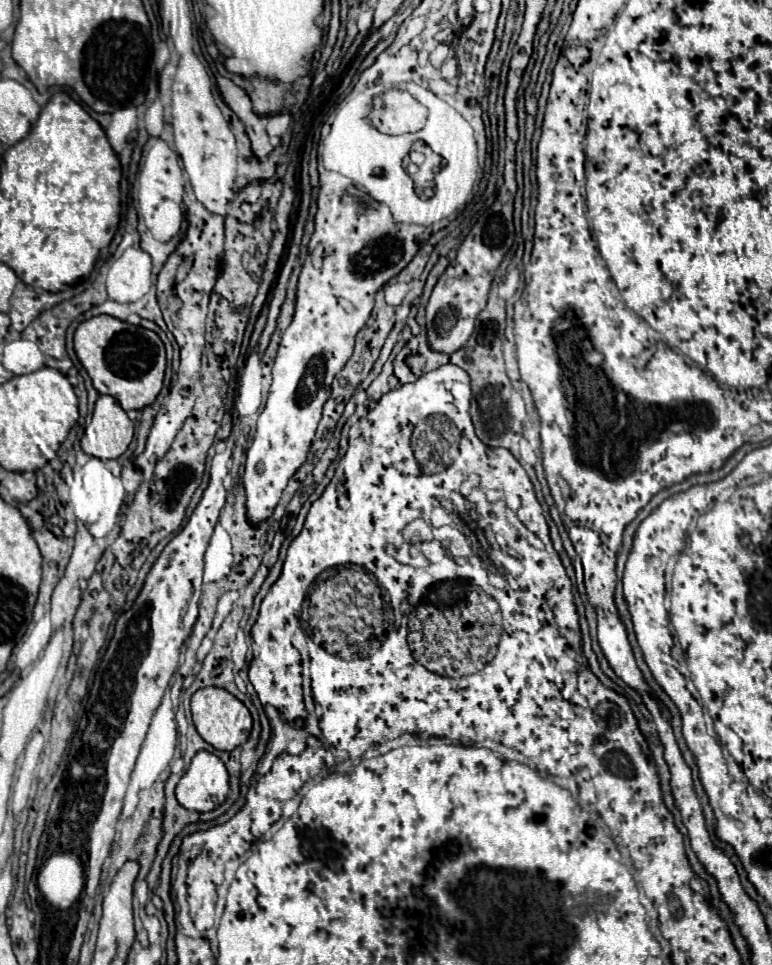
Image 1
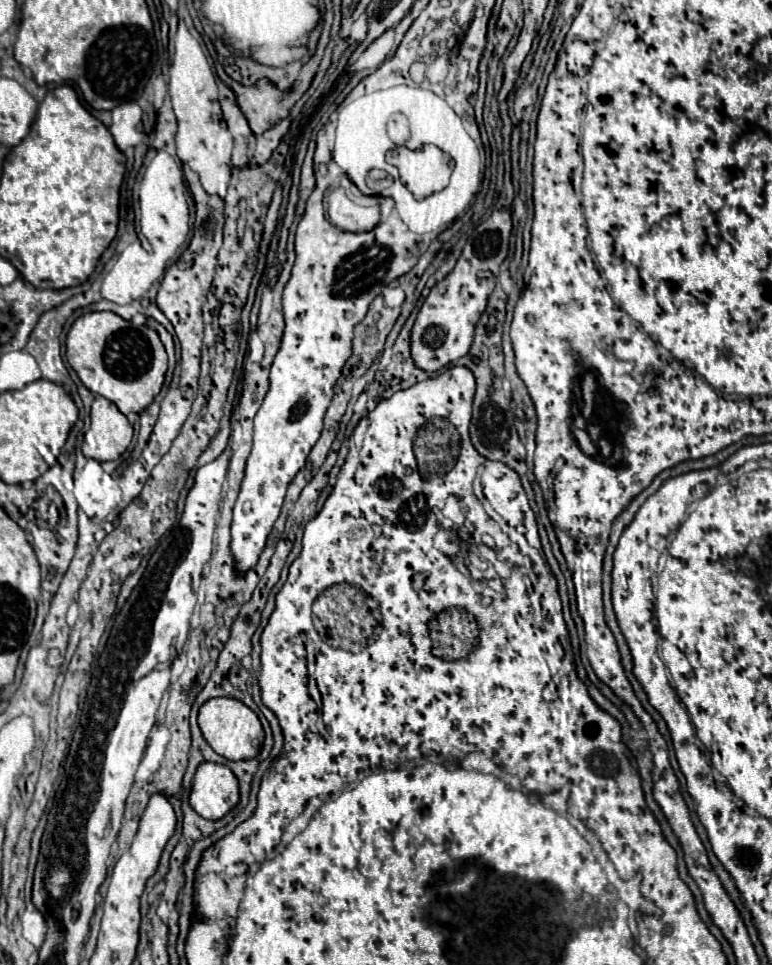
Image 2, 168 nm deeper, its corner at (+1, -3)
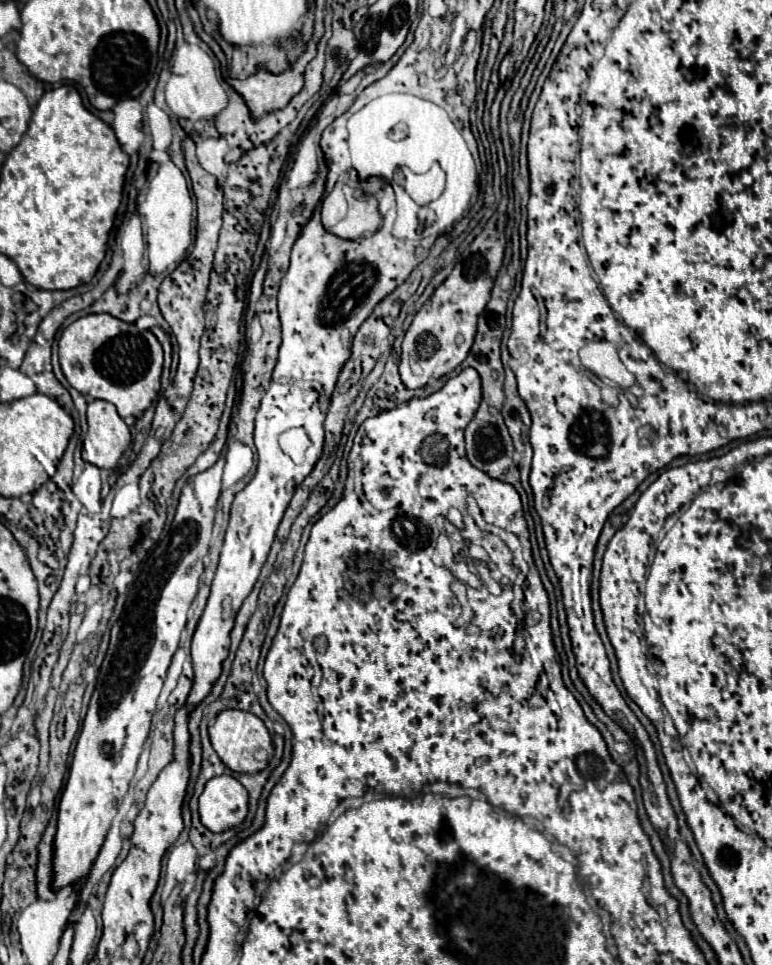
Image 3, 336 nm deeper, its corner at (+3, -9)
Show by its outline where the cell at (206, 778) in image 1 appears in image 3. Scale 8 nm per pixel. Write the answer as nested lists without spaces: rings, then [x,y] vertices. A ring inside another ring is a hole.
[[[231,775],[209,779],[199,795],[199,815],[213,833],[239,825],[247,815],[247,789]]]

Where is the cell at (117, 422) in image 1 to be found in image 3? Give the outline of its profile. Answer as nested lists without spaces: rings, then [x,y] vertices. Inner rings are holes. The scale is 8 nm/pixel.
[[[91,401],[87,407],[89,431],[83,441],[83,461],[101,469],[113,469],[131,443],[131,433],[115,405]]]

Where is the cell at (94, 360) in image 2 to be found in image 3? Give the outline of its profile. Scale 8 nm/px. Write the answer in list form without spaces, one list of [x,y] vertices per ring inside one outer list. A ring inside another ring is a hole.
[[[91,313],[73,321],[59,339],[59,363],[71,387],[83,393],[87,399],[103,399],[117,407],[117,413],[125,419],[129,415],[141,417],[143,411],[153,403],[161,387],[163,371],[163,349],[151,331],[137,329],[133,323],[119,321],[107,313]]]

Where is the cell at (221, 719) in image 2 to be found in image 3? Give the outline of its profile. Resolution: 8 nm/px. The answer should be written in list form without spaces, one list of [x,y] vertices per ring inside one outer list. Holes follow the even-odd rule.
[[[223,709],[213,725],[209,727],[209,739],[211,745],[215,749],[215,753],[219,755],[219,759],[237,773],[257,773],[261,769],[267,767],[271,755],[273,755],[273,743],[271,743],[271,735],[267,731],[267,727],[263,725],[263,721],[249,713],[249,711],[241,711],[241,709]]]

